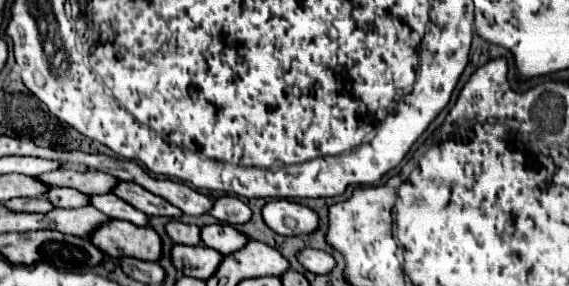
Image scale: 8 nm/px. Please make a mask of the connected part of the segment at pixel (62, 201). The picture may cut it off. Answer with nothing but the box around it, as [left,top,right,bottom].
[48,188,90,208]

